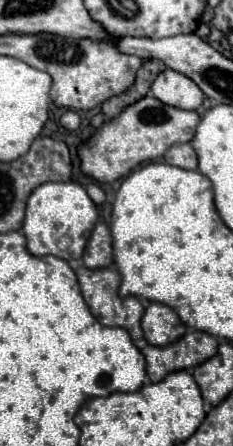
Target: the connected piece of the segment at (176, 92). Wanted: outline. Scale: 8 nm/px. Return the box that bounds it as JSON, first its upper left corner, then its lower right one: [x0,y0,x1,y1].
[152,69,204,109]

